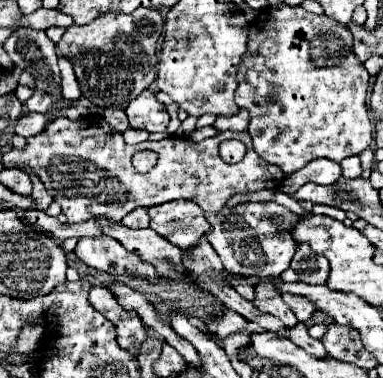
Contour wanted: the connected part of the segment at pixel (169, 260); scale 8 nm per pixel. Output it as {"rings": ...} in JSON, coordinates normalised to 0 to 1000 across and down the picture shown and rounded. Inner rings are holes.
{"rings":[[[253,574],[258,601],[269,601],[269,616],[305,632],[332,664],[363,675],[373,690],[394,696],[415,733],[436,733],[452,743],[488,743],[509,759],[520,759],[514,733],[478,706],[478,664],[426,632],[415,616],[399,606],[342,606],[326,601],[321,590],[290,585],[279,574]]]}

